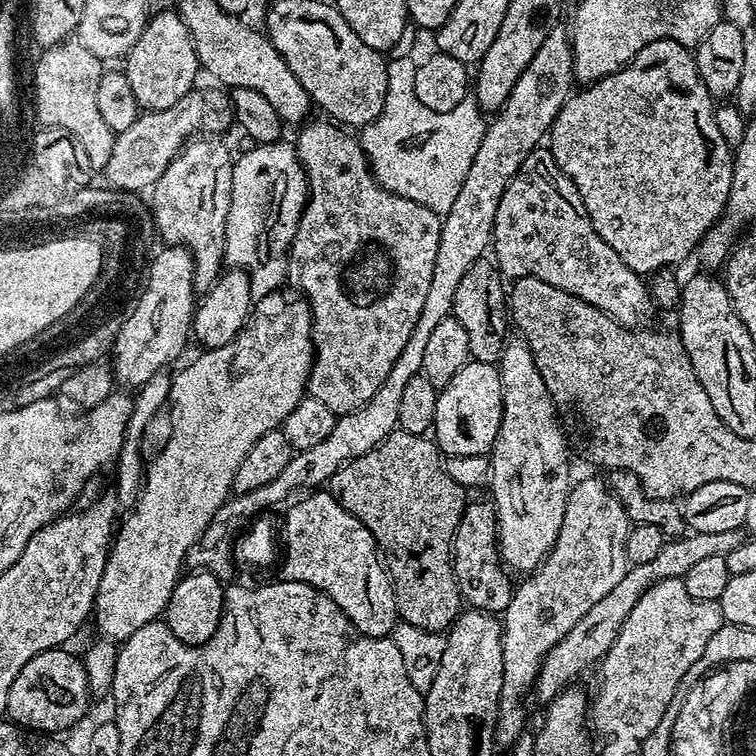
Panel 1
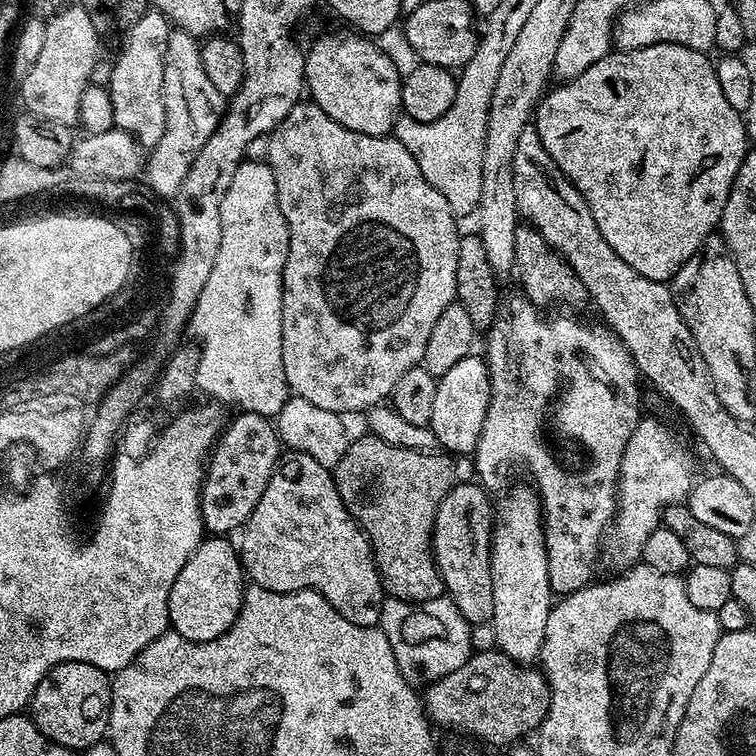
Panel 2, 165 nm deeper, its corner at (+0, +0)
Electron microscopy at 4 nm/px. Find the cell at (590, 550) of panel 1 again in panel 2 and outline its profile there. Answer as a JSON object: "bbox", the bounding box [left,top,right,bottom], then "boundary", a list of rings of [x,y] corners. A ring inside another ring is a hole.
{"bbox":[614,418,697,569],"boundary":[[[641,418],[622,454],[620,478],[616,481],[614,532],[616,528],[616,560],[621,564],[621,569],[629,569],[641,559],[646,538],[650,538],[650,534],[654,534],[654,530],[661,527],[665,507],[687,501],[688,493],[692,491],[692,486],[697,479],[696,460],[688,453],[687,446],[679,444],[668,433],[668,428],[662,421]]]}

